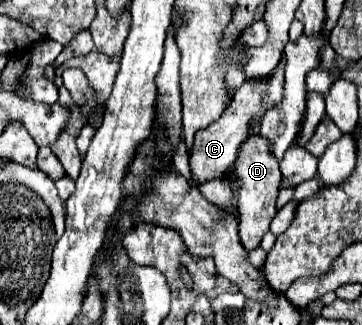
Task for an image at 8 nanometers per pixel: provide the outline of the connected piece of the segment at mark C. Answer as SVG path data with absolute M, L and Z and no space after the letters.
M282 54L280 64L276 66L276 70L270 76L264 76L262 80L246 80L236 90L228 112L224 112L224 116L220 116L220 120L212 122L210 128L196 132L194 146L190 152L190 170L192 170L192 176L196 182L214 180L214 178L224 176L236 160L236 150L238 150L240 142L244 142L250 136L252 124L258 118L262 118L270 108L280 104L282 92L284 92L284 64L286 64L286 56Z

